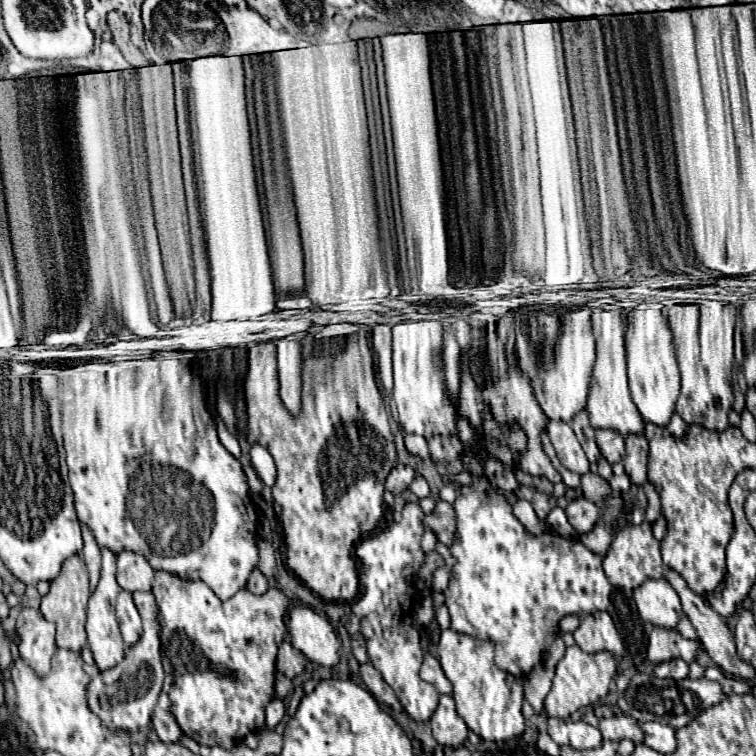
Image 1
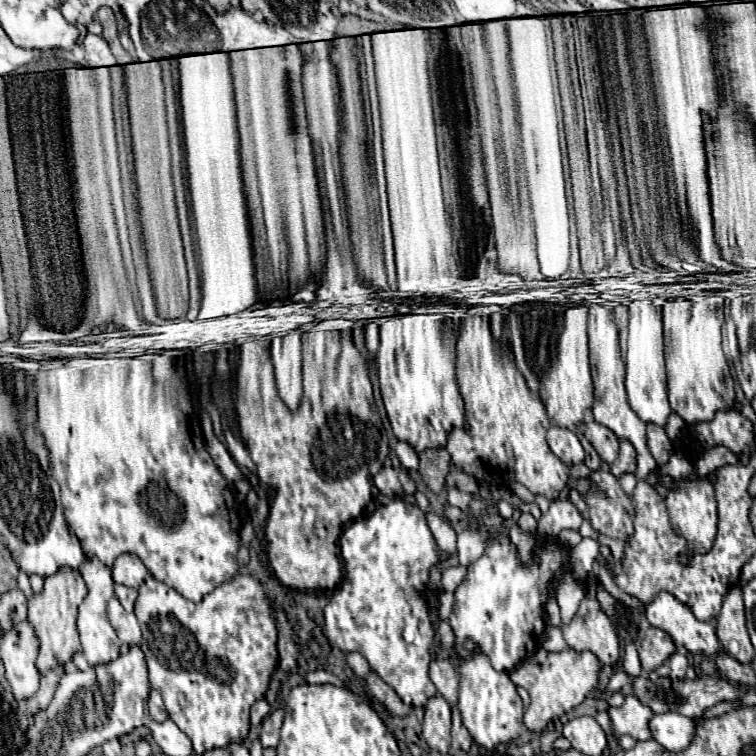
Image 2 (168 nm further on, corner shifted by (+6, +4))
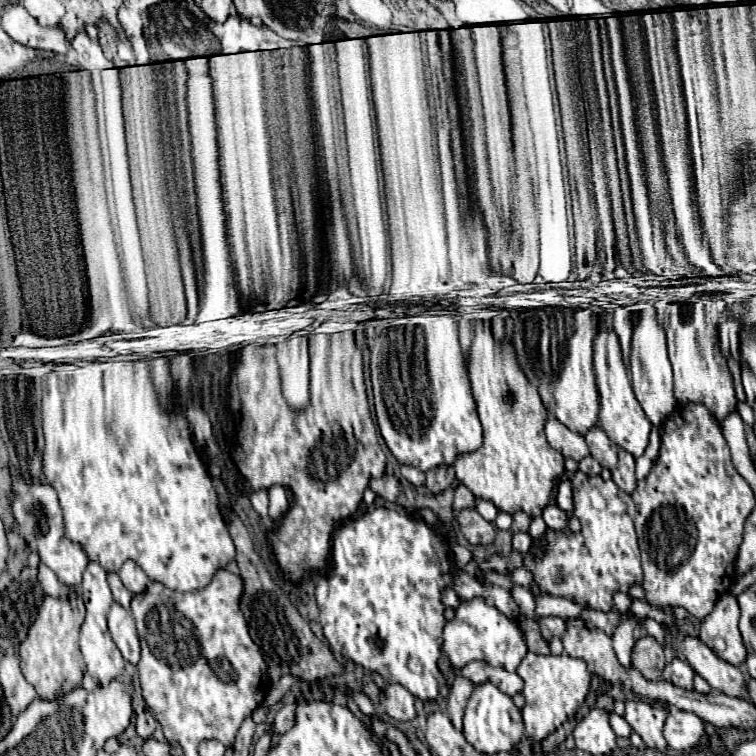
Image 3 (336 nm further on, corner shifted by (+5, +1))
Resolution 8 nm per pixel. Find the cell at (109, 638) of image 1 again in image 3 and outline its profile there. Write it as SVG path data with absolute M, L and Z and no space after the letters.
M88 563L80 591L82 591L82 597L84 597L84 605L86 605L86 619L84 619L84 625L82 625L82 631L80 631L80 651L82 651L82 657L86 661L88 673L94 677L96 683L104 685L104 683L122 675L124 657L118 651L118 647L114 645L110 631L106 627L106 615L108 615L108 609L110 609L114 599L112 599L108 581L106 581L106 571L100 567L100 563Z

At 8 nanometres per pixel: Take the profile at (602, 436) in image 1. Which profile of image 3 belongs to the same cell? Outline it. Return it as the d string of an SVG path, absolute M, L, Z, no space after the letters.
M596 425L586 433L586 443L590 447L590 455L606 469L614 469L618 465L618 447L606 437L606 433Z

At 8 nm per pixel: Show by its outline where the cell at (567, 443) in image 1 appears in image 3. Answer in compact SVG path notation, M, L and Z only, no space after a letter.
M550 415L546 421L546 439L548 443L560 451L566 459L580 461L588 455L588 445L580 433L572 433L568 427L564 427L558 419Z

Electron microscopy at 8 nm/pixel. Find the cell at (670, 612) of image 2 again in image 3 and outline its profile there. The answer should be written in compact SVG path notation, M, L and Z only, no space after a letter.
M682 635L678 639L678 651L686 657L692 669L710 683L712 689L726 693L728 697L746 695L746 683L740 669L714 655L714 651L710 651L710 647L706 647L698 637Z

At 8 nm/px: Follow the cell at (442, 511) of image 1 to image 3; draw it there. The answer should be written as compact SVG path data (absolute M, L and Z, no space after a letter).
M464 509L457 516L458 528L470 543L488 545L494 541L494 527L492 523L484 521L475 509Z

